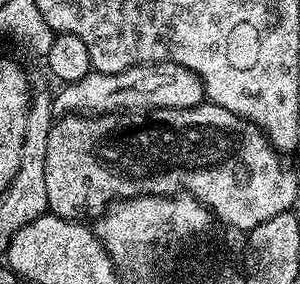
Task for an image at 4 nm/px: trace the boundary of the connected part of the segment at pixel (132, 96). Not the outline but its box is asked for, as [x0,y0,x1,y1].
[53,62,205,116]

